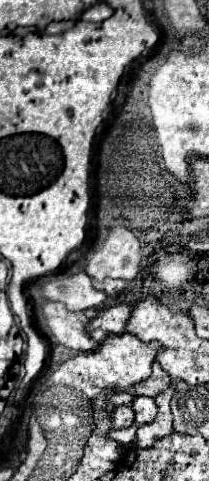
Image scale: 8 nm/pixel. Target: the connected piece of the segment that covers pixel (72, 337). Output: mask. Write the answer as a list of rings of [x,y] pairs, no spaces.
[[[47,301],[43,307],[43,315],[47,319],[47,329],[53,335],[53,339],[69,349],[75,351],[91,351],[97,347],[97,343],[91,339],[87,325],[91,321],[89,313],[79,311],[67,311],[63,303]]]

